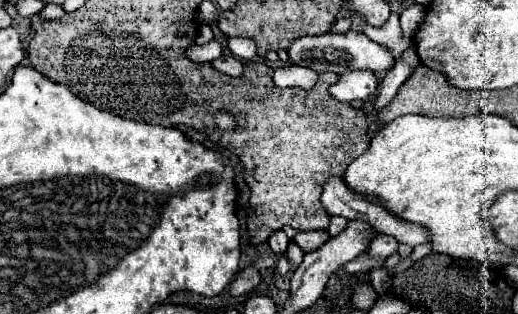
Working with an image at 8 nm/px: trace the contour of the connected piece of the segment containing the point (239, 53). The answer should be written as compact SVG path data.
M228 38L228 48L236 58L252 60L256 56L256 44L250 38Z

